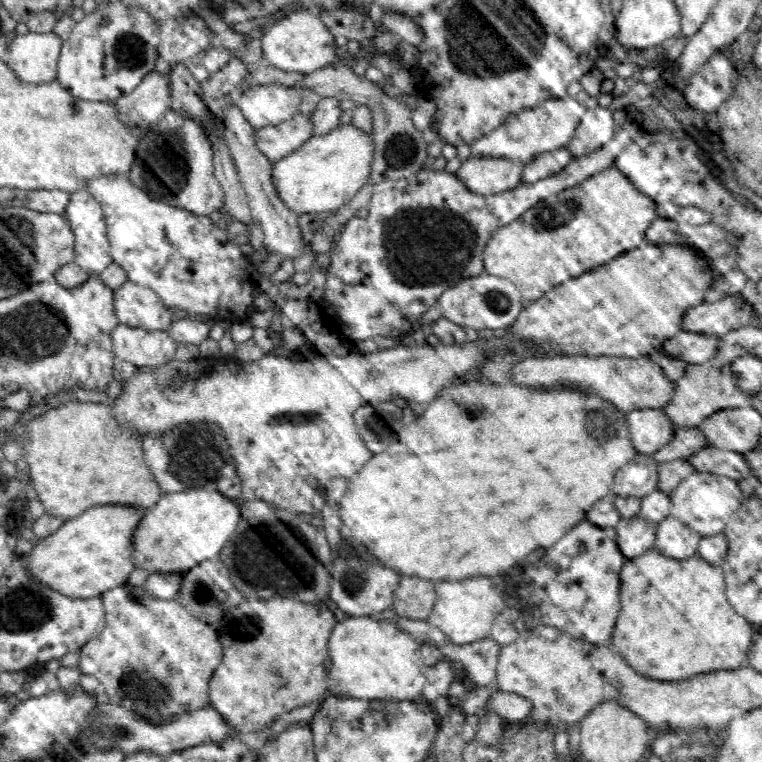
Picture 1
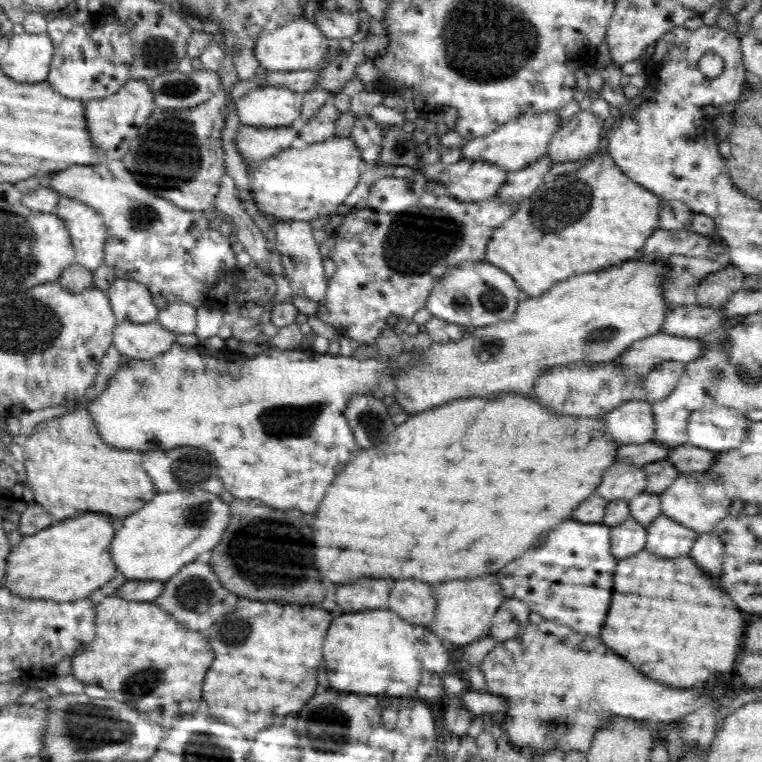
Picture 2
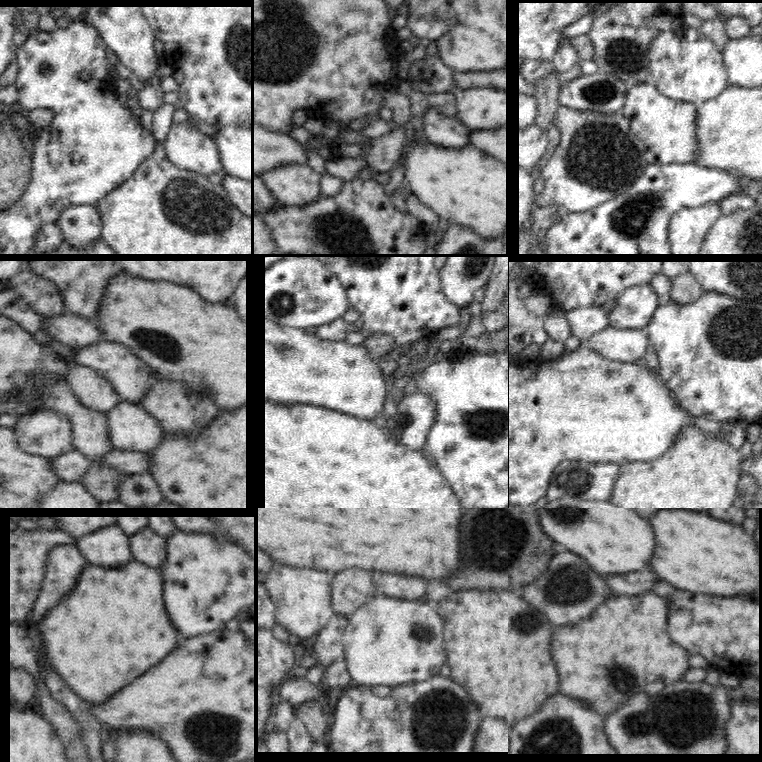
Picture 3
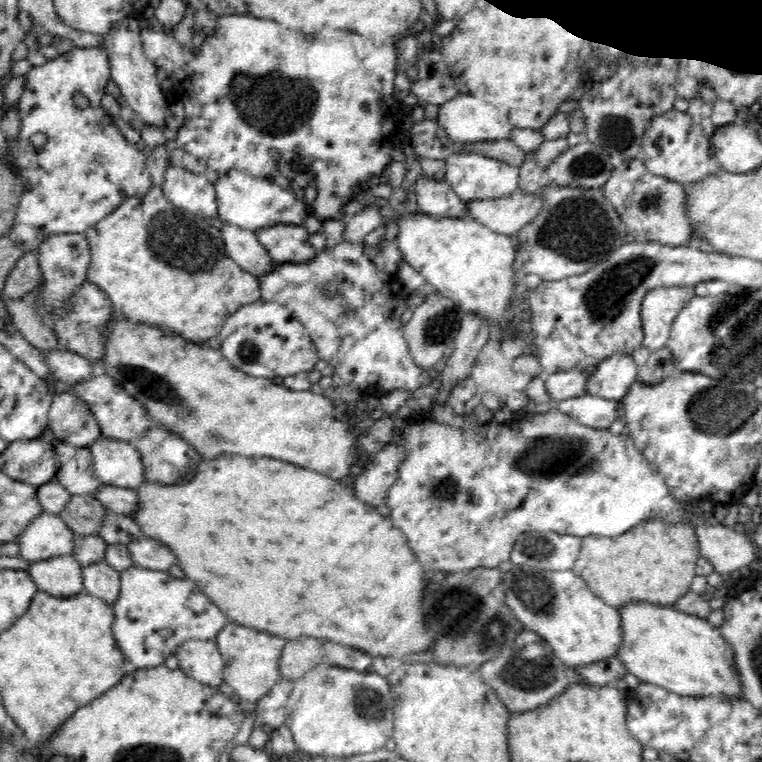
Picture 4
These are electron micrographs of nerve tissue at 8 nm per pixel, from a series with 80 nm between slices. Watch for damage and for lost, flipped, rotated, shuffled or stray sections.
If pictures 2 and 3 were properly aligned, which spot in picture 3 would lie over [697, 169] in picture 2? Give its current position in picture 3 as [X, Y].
[60, 175]

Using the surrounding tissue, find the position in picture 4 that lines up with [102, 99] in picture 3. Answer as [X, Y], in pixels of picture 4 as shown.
[98, 132]

